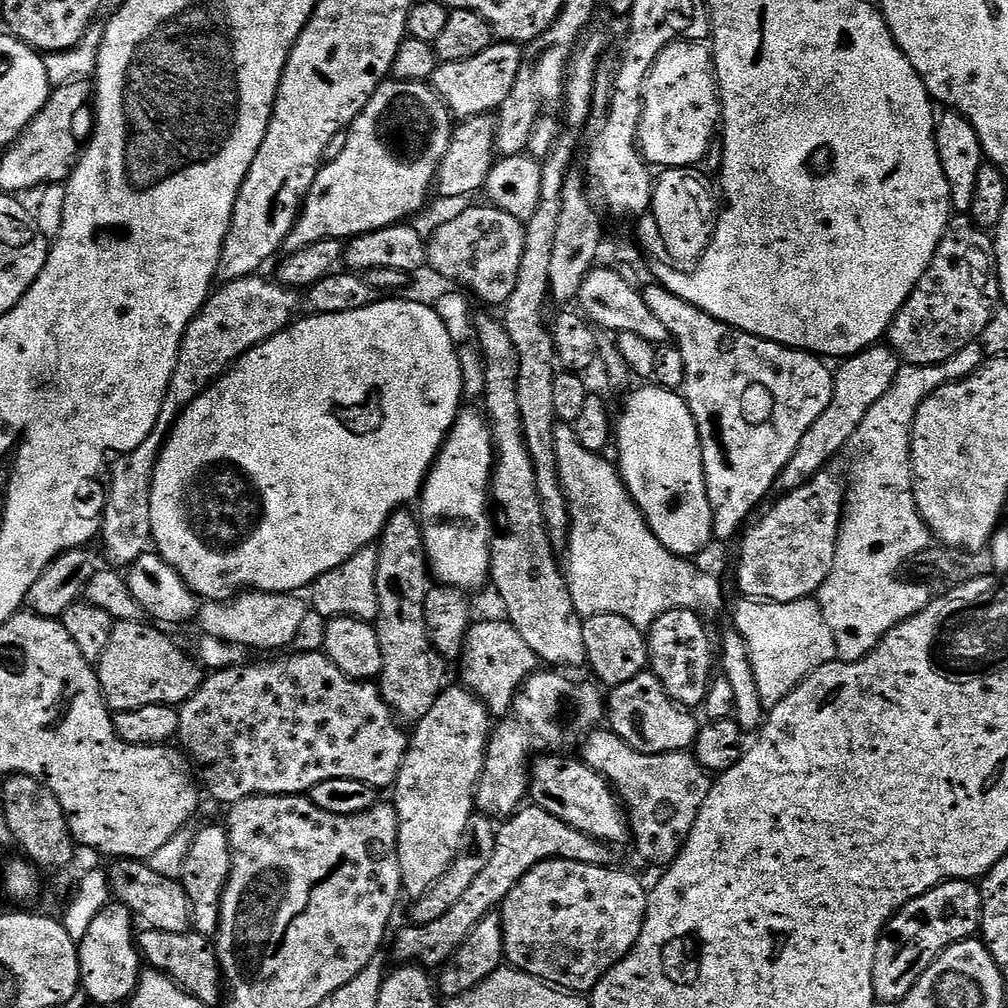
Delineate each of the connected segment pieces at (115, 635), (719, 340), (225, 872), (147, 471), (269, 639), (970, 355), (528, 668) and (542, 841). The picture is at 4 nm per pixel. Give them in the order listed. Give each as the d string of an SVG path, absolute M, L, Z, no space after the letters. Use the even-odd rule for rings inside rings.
M117 620L112 625L106 654L95 665L104 700L113 713L138 710L142 706L179 706L204 683L201 665L167 636L167 631L140 620Z
M655 282L643 289L644 301L646 306L650 306L650 311L660 319L662 326L666 326L669 337L678 342L678 347L682 350L682 359L686 361L686 378L684 379L682 395L684 401L688 403L688 409L698 426L698 434L700 435L702 462L704 463L706 486L712 507L712 535L717 541L728 540L732 535L735 537L741 531L742 525L749 519L747 516L767 498L768 491L771 493L775 489L778 474L782 474L786 462L790 462L790 458L794 458L794 450L798 450L798 442L802 442L802 434L806 434L806 430L810 430L810 426L814 426L814 422L818 422L818 418L822 418L822 410L826 410L826 406L830 406L834 372L831 367L828 369L824 365L827 363L821 357L811 352L802 352L799 348L788 348L784 344L770 342L761 336L755 336L749 332L732 328L728 324L723 324L718 318L698 310L698 306L686 302L679 291L671 292L670 289L663 288L660 284L660 282Z
M208 824L192 837L190 854L184 863L184 869L178 877L184 885L192 907L192 928L198 934L215 937L220 928L220 903L224 897L224 887L232 873L232 851L227 827Z
M263 275L246 276L236 281L221 283L209 295L206 303L200 308L200 313L188 323L186 334L180 340L180 357L174 366L174 374L170 378L170 386L166 386L166 398L162 398L162 410L158 414L158 422L150 434L146 434L146 442L138 446L133 452L126 452L115 457L116 465L112 468L112 481L108 484L108 497L104 500L104 516L99 517L99 539L104 539L104 552L113 569L127 570L144 552L153 547L152 527L150 526L150 490L152 489L152 475L154 466L158 462L160 452L164 448L172 425L176 423L180 413L193 404L200 395L208 389L213 380L219 380L240 357L247 354L251 348L256 348L266 342L274 334L293 323L297 315L296 307L301 307L302 296L299 291L284 287L275 279L263 280Z
M245 590L231 600L204 600L198 608L200 632L222 642L252 648L284 648L304 628L310 617L310 604L303 595L290 592Z
M975 343L966 346L958 354L954 354L954 358L941 364L909 364L901 367L886 394L871 406L852 436L852 481L849 479L846 484L844 518L840 522L834 566L818 593L818 603L826 618L826 626L830 626L830 634L834 634L836 655L845 664L865 660L880 645L886 633L928 605L930 593L924 589L927 587L920 582L909 582L898 575L908 558L920 551L926 551L934 540L916 510L916 499L912 493L912 423L918 406L922 406L922 402L931 392L944 384L952 384L956 380L971 376L979 370L985 359L981 345Z
M507 619L484 620L473 623L466 634L464 653L460 656L458 667L463 687L473 692L496 718L504 718L512 711L512 704L520 687L528 681L529 676L537 671L538 661L534 650L514 630Z
M524 806L507 817L496 829L494 854L489 864L482 869L482 874L474 878L474 882L442 918L434 918L429 924L409 923L396 936L392 944L392 952L400 964L418 964L429 970L439 969L470 938L474 926L482 922L482 918L493 915L504 903L504 899L518 886L520 879L534 866L547 860L569 860L583 864L599 864L608 866L613 863L613 849L602 840L582 834L582 830L574 830L562 818L554 818L546 810L535 806Z

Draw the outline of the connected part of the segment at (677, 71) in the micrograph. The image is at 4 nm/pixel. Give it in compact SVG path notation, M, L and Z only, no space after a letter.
M688 40L666 45L645 80L641 122L635 129L640 155L657 169L696 160L704 151L704 144L708 144L712 124L716 124L716 107L718 85L711 47Z

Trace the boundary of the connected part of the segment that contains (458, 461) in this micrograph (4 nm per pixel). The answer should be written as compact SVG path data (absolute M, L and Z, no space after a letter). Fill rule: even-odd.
M464 410L456 417L456 425L436 455L418 497L431 575L435 579L437 576L441 585L465 594L471 593L471 588L489 583L492 566L494 532L490 527L490 485L494 449L489 421L477 412Z

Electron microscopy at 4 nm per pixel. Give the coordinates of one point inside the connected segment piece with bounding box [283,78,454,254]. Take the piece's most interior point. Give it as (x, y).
(393, 149)

